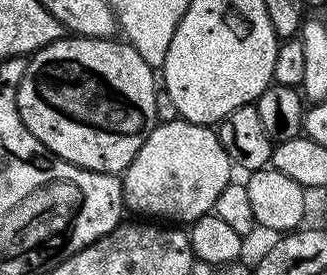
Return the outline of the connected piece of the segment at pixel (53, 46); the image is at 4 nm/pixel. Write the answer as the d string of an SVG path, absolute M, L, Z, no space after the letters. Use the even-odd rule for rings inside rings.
M63 35L59 41L48 43L48 47L36 51L27 60L16 103L24 127L28 127L28 131L32 131L32 135L36 135L54 156L88 171L121 175L132 159L136 159L136 151L144 147L144 139L148 139L160 123L156 115L159 91L155 70L125 40Z

